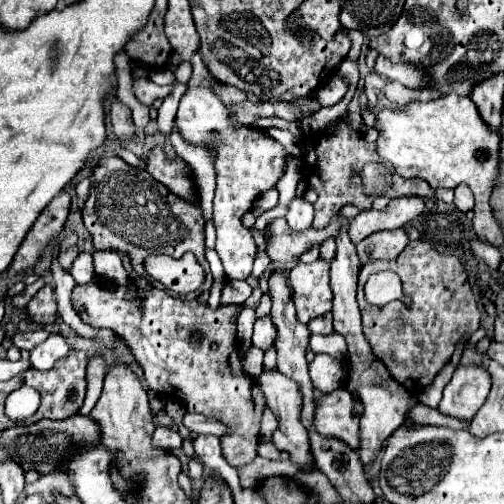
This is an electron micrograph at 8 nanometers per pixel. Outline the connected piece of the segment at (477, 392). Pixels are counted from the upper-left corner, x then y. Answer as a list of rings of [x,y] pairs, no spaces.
[[[482,365],[458,367],[450,383],[444,387],[444,397],[438,411],[460,421],[472,421],[490,391],[490,375]]]

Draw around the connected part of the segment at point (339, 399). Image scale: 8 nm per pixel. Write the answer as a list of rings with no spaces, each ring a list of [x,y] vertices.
[[[336,389],[328,395],[322,395],[316,401],[314,409],[314,429],[322,437],[336,437],[344,441],[348,447],[356,449],[360,445],[358,439],[358,419],[352,415],[354,401],[346,389]]]

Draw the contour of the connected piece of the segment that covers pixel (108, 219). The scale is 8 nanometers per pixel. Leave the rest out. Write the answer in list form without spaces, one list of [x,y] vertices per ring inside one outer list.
[[[106,153],[92,173],[90,195],[82,209],[84,225],[92,233],[94,249],[120,249],[132,263],[132,269],[144,277],[142,261],[154,253],[196,253],[200,265],[206,269],[204,257],[204,221],[200,207],[176,197],[164,189],[146,169],[138,169],[120,157]]]

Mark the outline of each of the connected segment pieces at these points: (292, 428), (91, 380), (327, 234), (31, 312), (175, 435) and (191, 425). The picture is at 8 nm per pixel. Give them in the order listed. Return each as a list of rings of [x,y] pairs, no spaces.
[[[268,371],[262,373],[260,379],[260,389],[264,391],[266,399],[268,399],[268,407],[276,413],[280,427],[272,437],[272,443],[280,449],[280,451],[288,451],[290,453],[290,461],[298,467],[298,469],[314,469],[314,461],[312,461],[312,451],[310,451],[310,441],[308,441],[308,431],[300,421],[300,411],[302,411],[302,393],[300,393],[300,385],[296,381],[290,381],[288,377],[284,377],[280,371]]]
[[[94,357],[88,365],[86,377],[88,377],[88,393],[86,393],[84,405],[80,407],[78,415],[88,415],[94,409],[94,405],[102,393],[102,383],[106,377],[106,361],[102,357]]]
[[[340,213],[332,217],[332,221],[324,229],[306,229],[304,233],[296,233],[288,227],[286,219],[272,219],[270,223],[270,239],[268,239],[268,255],[274,263],[294,263],[312,247],[320,247],[326,239],[336,239],[340,233]]]
[[[44,285],[32,299],[30,303],[24,307],[26,315],[30,321],[46,325],[46,323],[54,323],[58,317],[56,311],[56,299],[54,299],[54,289],[50,285]]]
[[[159,426],[153,433],[152,445],[162,449],[175,450],[182,446],[182,438],[178,430]]]
[[[186,413],[186,415],[184,415],[184,425],[186,425],[194,435],[210,433],[210,435],[222,437],[224,433],[228,433],[228,427],[220,425],[220,421],[216,421],[216,419],[212,419],[212,417],[204,417],[204,415],[194,415],[194,413]]]

